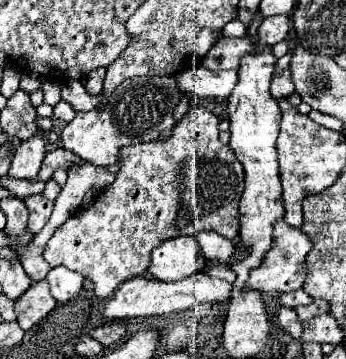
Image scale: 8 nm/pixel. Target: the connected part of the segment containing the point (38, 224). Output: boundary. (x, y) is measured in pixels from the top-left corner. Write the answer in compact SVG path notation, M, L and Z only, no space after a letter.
M32 195L24 199L26 207L30 209L30 219L28 219L28 229L30 233L38 233L50 219L54 203L48 201L44 195Z

